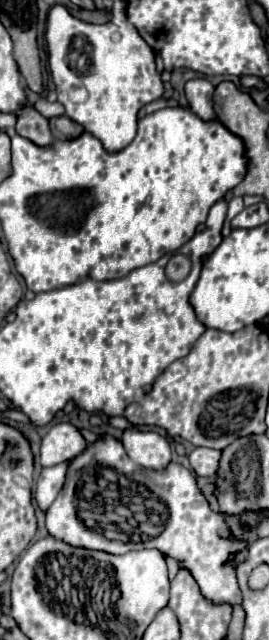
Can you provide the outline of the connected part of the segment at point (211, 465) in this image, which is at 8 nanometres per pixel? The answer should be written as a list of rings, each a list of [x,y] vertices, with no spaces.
[[[194,448],[188,454],[188,460],[198,476],[214,476],[220,466],[220,456],[222,454],[212,448]]]

